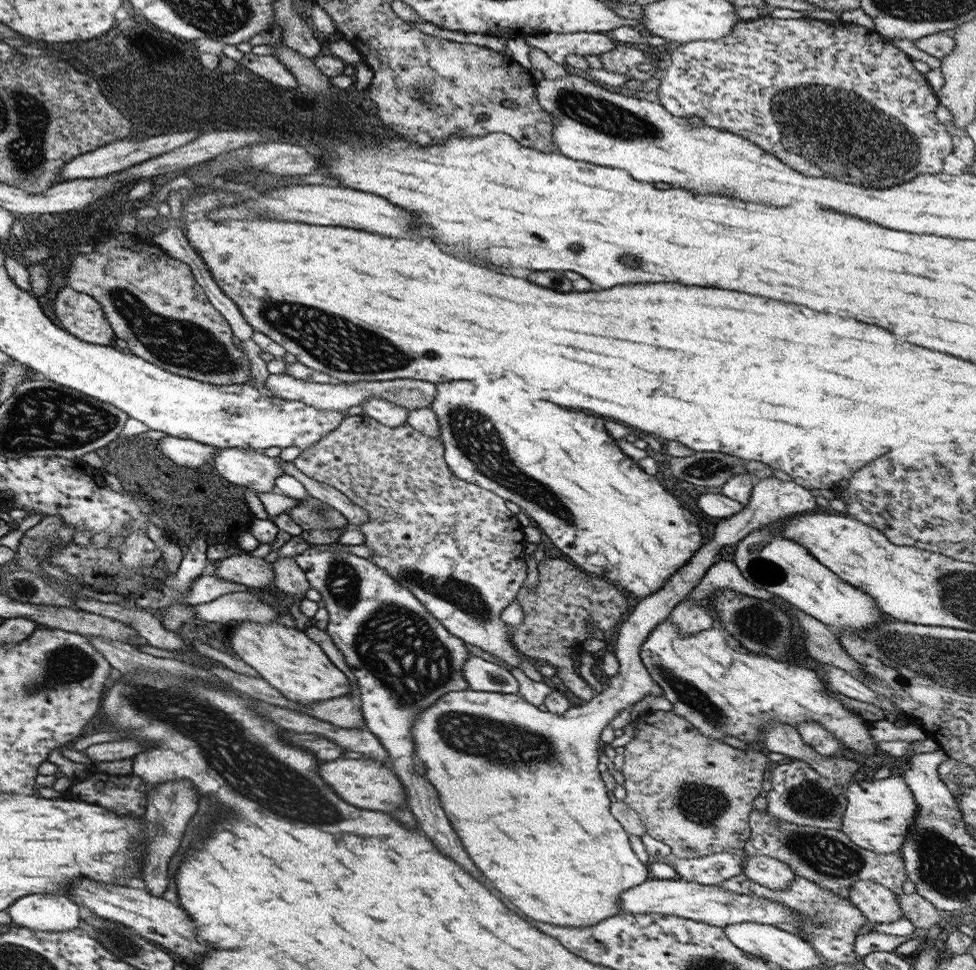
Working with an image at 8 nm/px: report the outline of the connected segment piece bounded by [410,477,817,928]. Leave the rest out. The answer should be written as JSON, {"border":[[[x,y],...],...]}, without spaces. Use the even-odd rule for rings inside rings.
{"border":[[[775,477],[757,480],[746,507],[736,515],[722,519],[713,539],[702,544],[696,550],[696,554],[688,560],[688,564],[684,564],[681,570],[672,574],[660,591],[638,601],[632,613],[618,625],[613,634],[614,654],[620,667],[618,674],[610,677],[608,685],[605,686],[606,690],[596,693],[594,698],[582,705],[572,705],[564,715],[539,710],[519,694],[470,689],[448,692],[442,698],[438,698],[430,708],[416,714],[418,718],[410,730],[416,745],[414,757],[416,761],[422,760],[428,768],[426,776],[436,786],[448,820],[462,838],[466,852],[470,854],[472,862],[480,868],[480,872],[484,872],[484,876],[494,882],[494,888],[500,890],[526,916],[556,927],[592,927],[598,922],[604,922],[606,918],[620,914],[620,894],[652,877],[648,865],[643,864],[632,851],[629,834],[611,813],[613,798],[598,771],[598,741],[602,730],[616,721],[622,709],[630,709],[645,696],[664,696],[662,688],[652,680],[641,661],[640,647],[646,642],[652,630],[668,618],[672,609],[690,596],[713,565],[719,550],[724,548],[724,545],[738,543],[754,530],[783,517],[812,510],[815,506],[816,499],[811,490],[799,486],[794,481],[784,482]]]}

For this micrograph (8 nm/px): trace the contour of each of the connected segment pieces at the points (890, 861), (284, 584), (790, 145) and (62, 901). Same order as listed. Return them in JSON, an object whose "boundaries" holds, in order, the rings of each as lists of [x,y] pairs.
{"boundaries":[[[[752,810],[749,814],[750,838],[745,842],[745,848],[742,850],[748,855],[768,855],[786,863],[796,875],[814,882],[822,890],[830,890],[832,894],[838,894],[840,898],[850,901],[848,890],[854,882],[858,880],[868,880],[877,882],[886,888],[889,888],[894,894],[903,893],[902,886],[907,880],[905,864],[900,854],[880,854],[864,847],[858,846],[852,842],[841,830],[832,830],[816,826],[794,826],[784,820],[776,820],[767,810]]],[[[280,556],[272,562],[274,569],[275,586],[289,593],[294,598],[306,598],[306,592],[310,589],[305,572],[296,564],[292,557]]],[[[760,16],[750,21],[738,20],[732,31],[719,40],[696,40],[678,46],[670,56],[670,66],[665,72],[659,72],[658,76],[658,102],[667,112],[686,119],[698,117],[706,126],[738,134],[760,146],[764,152],[774,154],[778,160],[782,160],[784,164],[798,170],[804,176],[832,178],[864,188],[892,188],[910,182],[920,174],[942,173],[944,158],[953,152],[954,141],[935,116],[936,108],[939,106],[937,95],[926,81],[925,75],[912,65],[912,59],[894,46],[891,38],[881,36],[876,30],[868,30],[864,26],[842,20],[778,19],[770,16]]],[[[30,894],[18,898],[8,914],[17,927],[34,931],[64,932],[78,927],[83,909],[66,896]]]]}

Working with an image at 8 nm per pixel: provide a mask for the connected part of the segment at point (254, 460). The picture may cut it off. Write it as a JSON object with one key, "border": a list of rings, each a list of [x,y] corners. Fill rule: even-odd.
{"border":[[[217,448],[212,466],[225,480],[258,492],[276,492],[275,480],[285,474],[282,458],[266,456],[264,450]]]}

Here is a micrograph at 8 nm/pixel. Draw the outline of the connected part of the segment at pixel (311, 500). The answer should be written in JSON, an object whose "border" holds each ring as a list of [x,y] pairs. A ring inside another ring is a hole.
{"border":[[[311,495],[299,500],[301,505],[290,509],[288,514],[294,523],[299,524],[303,530],[324,530],[350,527],[344,516],[322,500]]]}

